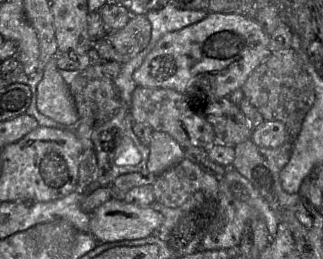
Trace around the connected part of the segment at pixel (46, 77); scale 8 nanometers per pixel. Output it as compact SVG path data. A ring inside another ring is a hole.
M56 57L50 59L38 83L37 109L66 127L75 127L79 122L74 98L56 65Z

